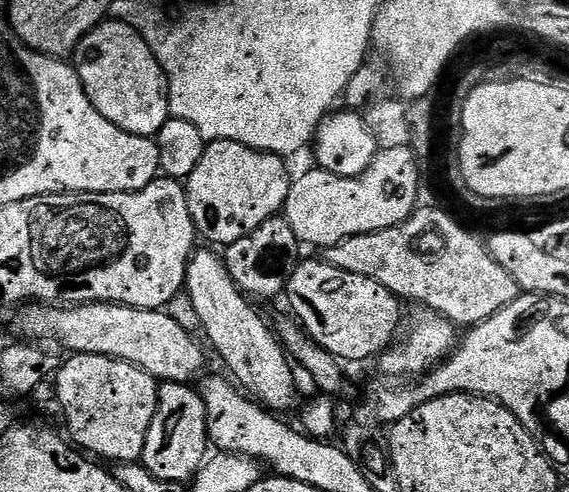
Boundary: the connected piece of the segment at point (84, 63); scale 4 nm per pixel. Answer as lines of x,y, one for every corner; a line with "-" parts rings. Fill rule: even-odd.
113,18
92,28
81,39
75,49
75,67
83,82
83,90
87,98
91,98
91,106
107,118
107,122
115,122
123,130
136,136
156,137
159,130
171,119
169,115
169,79
165,76
163,66
155,58
151,46
129,24
123,24

